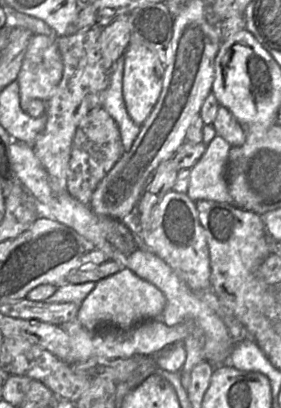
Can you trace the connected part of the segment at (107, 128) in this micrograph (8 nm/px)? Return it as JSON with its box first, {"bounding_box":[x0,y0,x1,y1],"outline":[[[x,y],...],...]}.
{"bounding_box":[67,107,124,204],"outline":[[[102,107],[93,109],[79,123],[71,145],[67,191],[83,204],[89,204],[100,181],[124,153],[119,127]]]}

